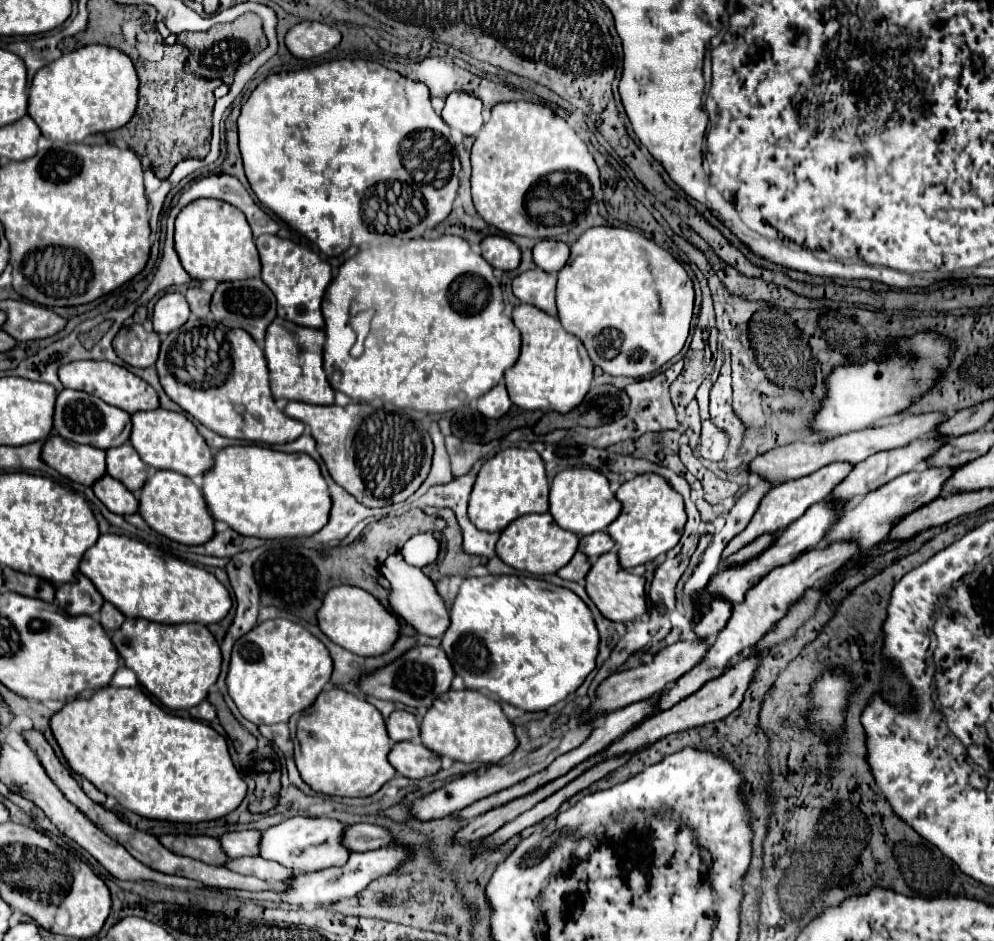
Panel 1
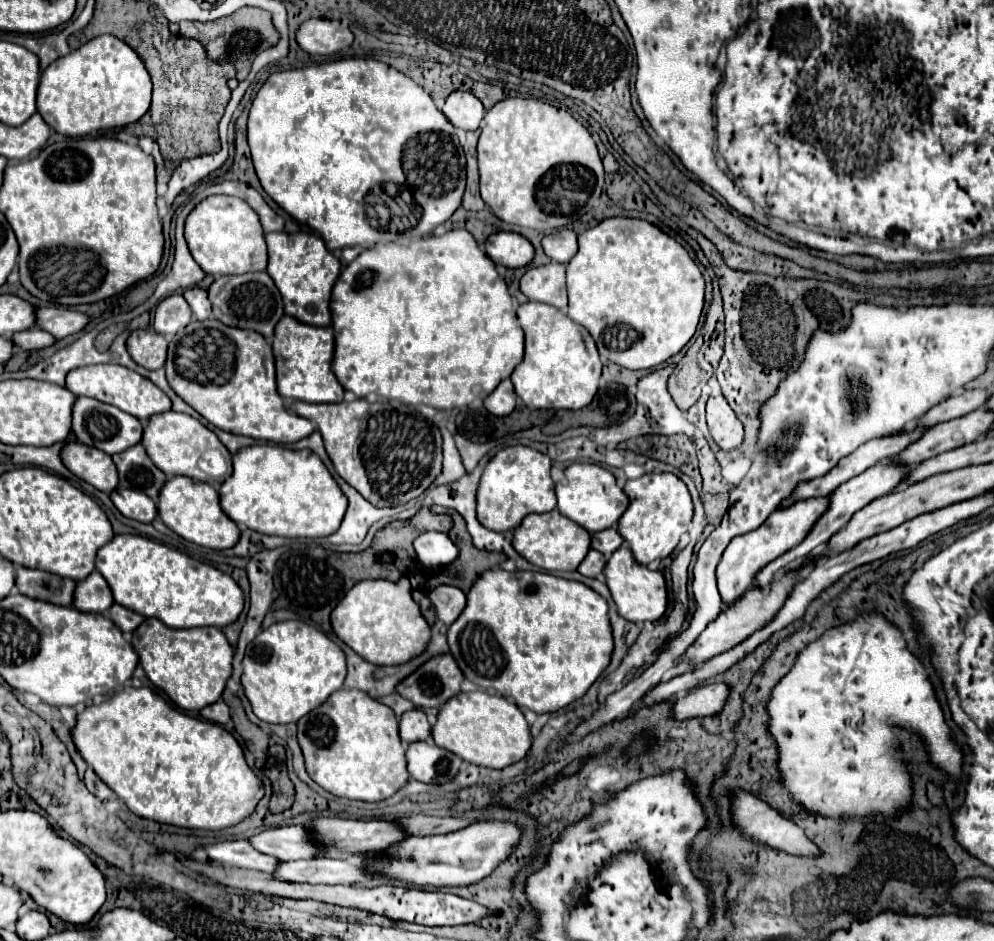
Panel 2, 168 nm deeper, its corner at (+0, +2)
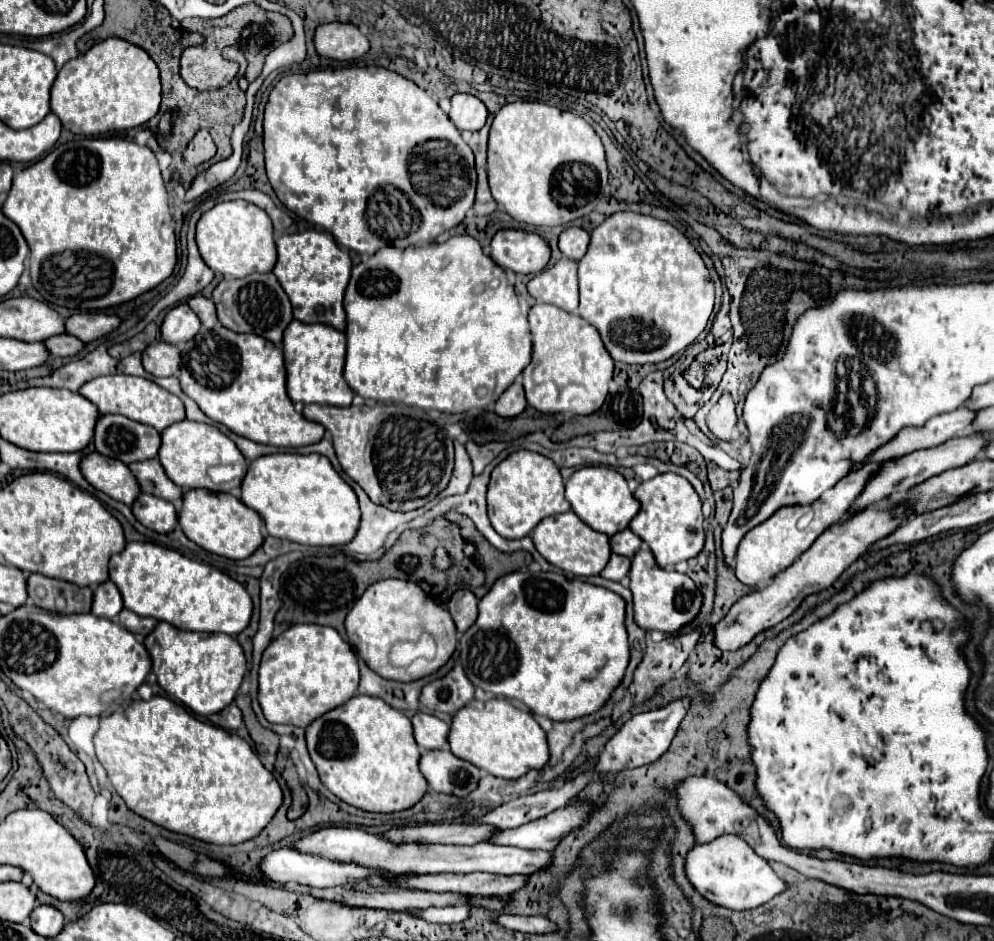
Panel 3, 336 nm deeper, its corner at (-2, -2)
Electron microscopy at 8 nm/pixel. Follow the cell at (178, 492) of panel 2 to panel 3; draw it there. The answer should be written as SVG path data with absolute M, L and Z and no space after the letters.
M190 488L184 490L182 496L182 508L178 510L178 526L186 534L188 540L196 542L204 550L232 558L232 560L242 560L248 558L260 544L262 544L262 518L244 506L238 498L226 492L210 492L206 488Z

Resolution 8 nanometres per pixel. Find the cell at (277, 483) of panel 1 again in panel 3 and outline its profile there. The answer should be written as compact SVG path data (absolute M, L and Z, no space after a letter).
M266 454L256 458L242 480L242 498L258 512L270 536L306 546L348 544L358 528L358 498L322 454Z

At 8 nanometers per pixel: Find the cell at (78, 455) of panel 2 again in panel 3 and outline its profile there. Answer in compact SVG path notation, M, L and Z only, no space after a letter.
M90 452L80 460L82 476L100 492L108 494L110 498L124 502L130 506L134 498L140 494L138 484L134 482L134 474L130 474L124 462L114 458L106 458L98 452Z

